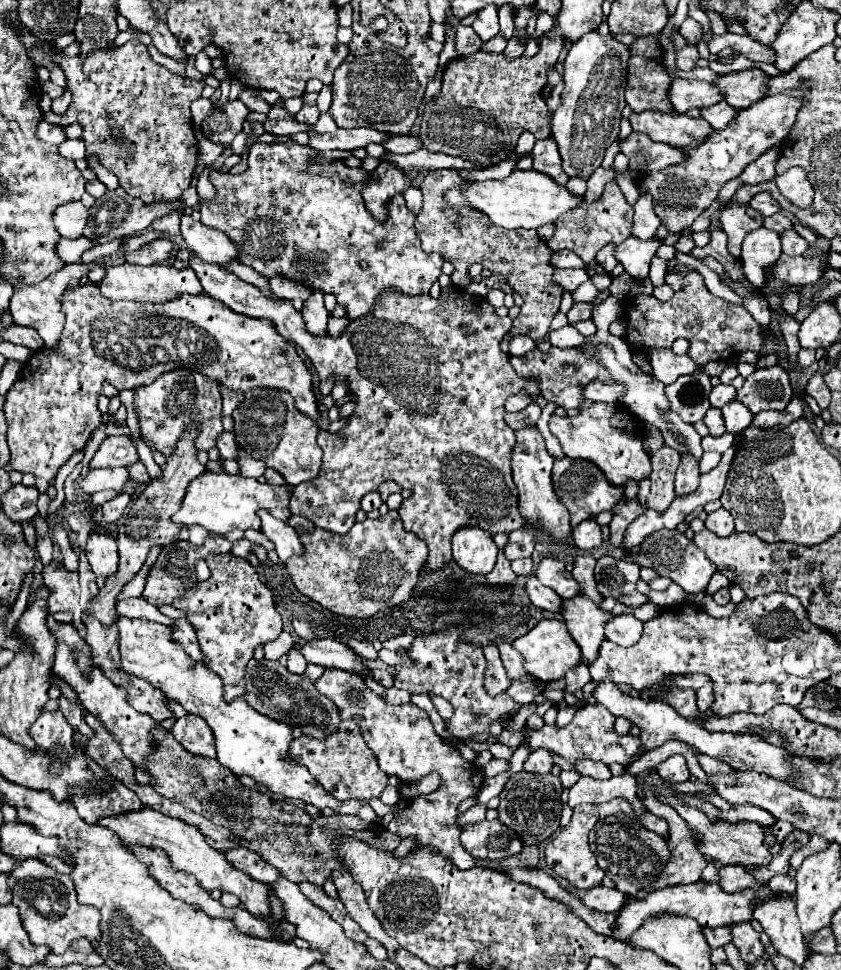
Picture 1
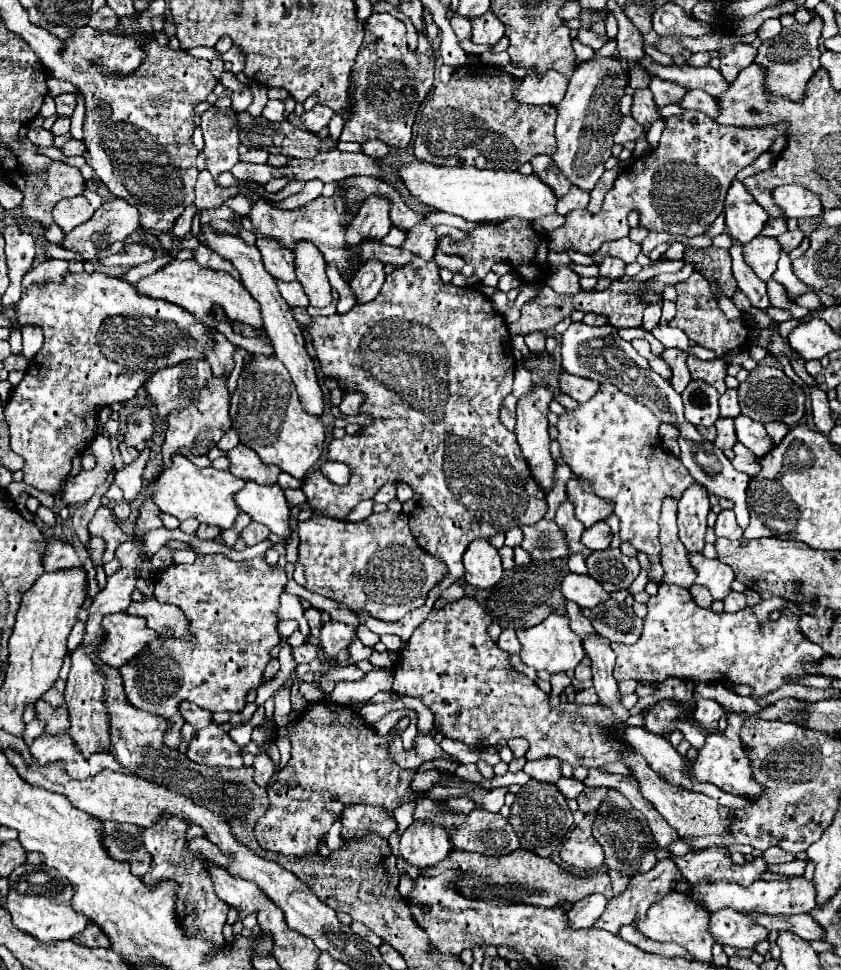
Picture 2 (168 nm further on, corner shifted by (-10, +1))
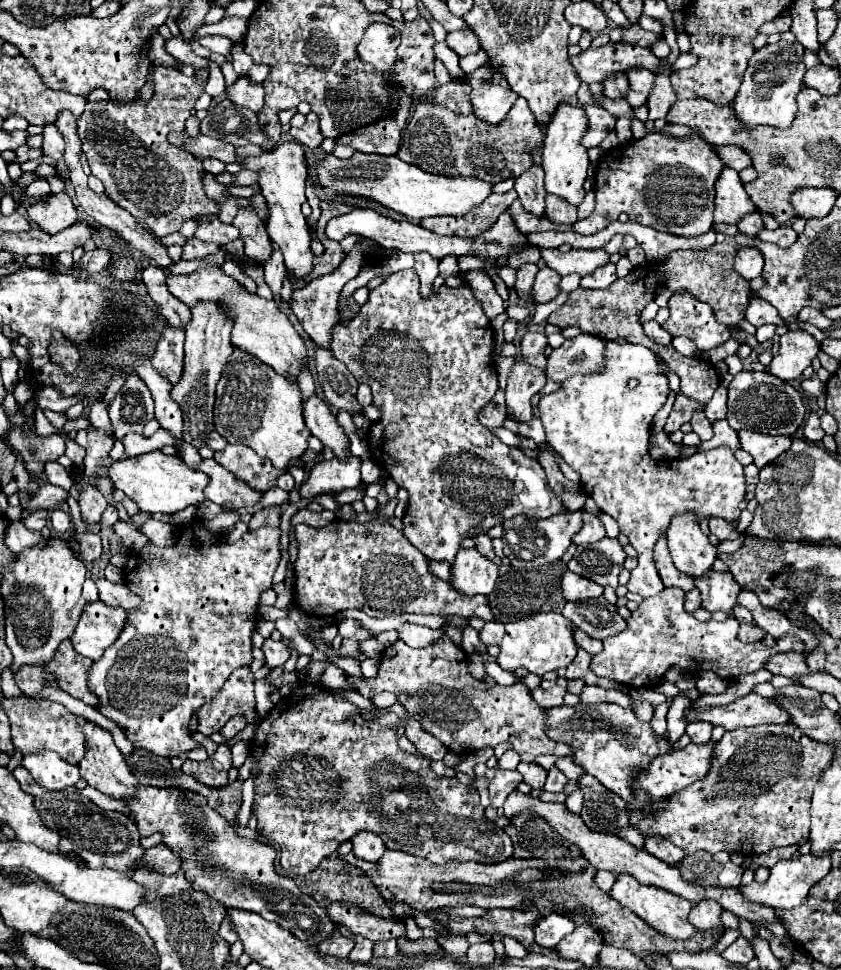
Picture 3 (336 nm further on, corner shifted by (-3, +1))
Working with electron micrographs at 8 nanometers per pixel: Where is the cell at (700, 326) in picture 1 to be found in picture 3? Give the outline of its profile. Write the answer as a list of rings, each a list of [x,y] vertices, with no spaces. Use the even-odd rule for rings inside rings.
[[[674,293],[670,297],[670,319],[662,327],[672,337],[684,335],[692,339],[700,351],[710,351],[730,339],[728,327],[720,325],[712,309],[690,293]]]

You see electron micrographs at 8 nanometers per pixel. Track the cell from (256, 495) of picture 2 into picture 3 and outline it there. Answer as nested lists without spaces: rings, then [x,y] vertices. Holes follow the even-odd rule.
[[[202,459],[196,471],[202,471],[208,475],[208,489],[204,489],[206,499],[222,505],[222,503],[234,503],[236,507],[246,507],[258,503],[262,497],[254,489],[250,489],[244,481],[238,481],[232,473],[226,473],[222,465],[216,465],[214,459]]]

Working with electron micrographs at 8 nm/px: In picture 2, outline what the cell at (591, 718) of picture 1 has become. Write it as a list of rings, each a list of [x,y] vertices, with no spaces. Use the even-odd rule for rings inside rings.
[[[463,597],[445,605],[441,611],[431,613],[407,641],[407,649],[399,653],[393,667],[393,689],[411,697],[419,697],[435,715],[435,727],[449,739],[463,741],[473,749],[495,747],[501,741],[523,737],[529,741],[527,761],[543,757],[559,757],[571,767],[603,767],[613,761],[623,761],[615,747],[621,743],[625,749],[641,755],[655,773],[663,773],[675,787],[697,791],[713,797],[723,807],[744,808],[753,802],[742,796],[727,795],[715,785],[705,781],[691,781],[687,777],[689,759],[683,759],[671,743],[647,733],[643,727],[629,727],[621,723],[603,705],[577,705],[561,703],[559,711],[549,707],[549,695],[543,693],[527,675],[513,669],[509,653],[497,647],[489,637],[487,627],[493,623],[489,613],[479,607],[475,599]]]

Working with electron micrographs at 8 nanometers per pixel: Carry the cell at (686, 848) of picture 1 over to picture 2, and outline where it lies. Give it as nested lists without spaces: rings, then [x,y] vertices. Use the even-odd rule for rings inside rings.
[[[665,857],[665,859],[657,861],[655,869],[651,869],[649,873],[633,875],[633,877],[631,877],[629,887],[627,887],[623,893],[615,895],[615,897],[609,901],[605,913],[603,913],[601,919],[595,923],[595,927],[605,929],[605,931],[617,935],[617,931],[619,931],[621,925],[637,923],[639,917],[643,917],[643,913],[647,913],[647,909],[649,909],[655,901],[659,901],[659,897],[675,891],[675,881],[681,881],[681,879],[683,879],[683,873],[681,873],[681,869],[677,867],[677,863],[675,863],[671,857]]]

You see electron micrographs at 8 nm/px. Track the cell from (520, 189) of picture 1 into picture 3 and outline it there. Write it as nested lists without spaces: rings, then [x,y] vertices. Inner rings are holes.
[[[332,153],[320,159],[314,167],[314,181],[332,201],[338,195],[364,197],[386,209],[392,209],[408,219],[424,219],[436,215],[464,215],[478,207],[490,193],[492,185],[476,177],[444,177],[426,173],[414,165],[404,163],[396,155],[364,155],[356,153],[350,159],[338,159]]]

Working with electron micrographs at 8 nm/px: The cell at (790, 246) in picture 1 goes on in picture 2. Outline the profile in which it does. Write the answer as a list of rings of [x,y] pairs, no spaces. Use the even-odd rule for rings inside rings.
[[[795,229],[795,231],[785,231],[777,241],[781,243],[781,247],[783,247],[785,253],[791,253],[793,249],[797,249],[801,245],[803,239],[805,239],[803,231],[801,229]]]

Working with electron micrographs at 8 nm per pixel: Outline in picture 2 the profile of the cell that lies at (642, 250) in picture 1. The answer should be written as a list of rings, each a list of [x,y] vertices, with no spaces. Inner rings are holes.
[[[625,237],[625,239],[617,239],[617,241],[611,241],[611,243],[603,245],[603,247],[593,255],[593,259],[595,259],[597,263],[601,263],[605,257],[611,255],[611,257],[623,259],[625,263],[635,263],[639,253],[641,253],[641,245],[637,245],[637,243],[633,243],[629,237]]]

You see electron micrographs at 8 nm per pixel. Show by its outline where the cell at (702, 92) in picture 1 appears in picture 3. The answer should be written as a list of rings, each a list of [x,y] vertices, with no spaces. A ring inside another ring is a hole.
[[[628,69],[626,77],[628,77],[628,97],[624,99],[632,107],[644,105],[654,85],[654,73],[648,73],[648,69]]]

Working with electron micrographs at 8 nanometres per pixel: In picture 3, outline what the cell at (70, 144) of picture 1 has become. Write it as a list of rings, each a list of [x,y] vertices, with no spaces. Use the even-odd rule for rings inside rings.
[[[46,125],[43,127],[44,143],[42,143],[42,153],[50,157],[52,161],[60,161],[64,155],[64,139],[60,137],[60,131],[56,125]]]

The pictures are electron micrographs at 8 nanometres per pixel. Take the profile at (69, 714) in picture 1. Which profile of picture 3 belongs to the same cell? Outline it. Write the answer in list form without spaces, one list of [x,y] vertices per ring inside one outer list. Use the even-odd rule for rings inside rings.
[[[22,665],[20,669],[16,669],[14,673],[14,681],[16,685],[20,687],[20,691],[26,695],[26,697],[32,697],[32,699],[38,699],[40,697],[40,691],[44,689],[44,677],[48,679],[54,679],[50,673],[46,673],[44,669],[36,669],[36,665]]]

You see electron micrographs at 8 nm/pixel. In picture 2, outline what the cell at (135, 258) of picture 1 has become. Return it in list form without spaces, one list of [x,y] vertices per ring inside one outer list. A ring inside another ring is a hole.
[[[133,243],[133,245],[127,245],[125,251],[101,259],[101,263],[103,265],[115,265],[115,267],[119,267],[119,265],[137,267],[137,265],[143,265],[151,259],[155,259],[155,249],[153,247],[143,245],[143,243]]]

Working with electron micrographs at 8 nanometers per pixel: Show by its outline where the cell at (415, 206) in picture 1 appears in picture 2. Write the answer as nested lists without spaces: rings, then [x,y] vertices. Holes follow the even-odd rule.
[[[425,213],[423,221],[417,223],[413,229],[409,229],[403,249],[419,253],[419,257],[427,261],[433,259],[435,245],[437,245],[437,235],[435,235],[437,225],[449,225],[445,213]]]

